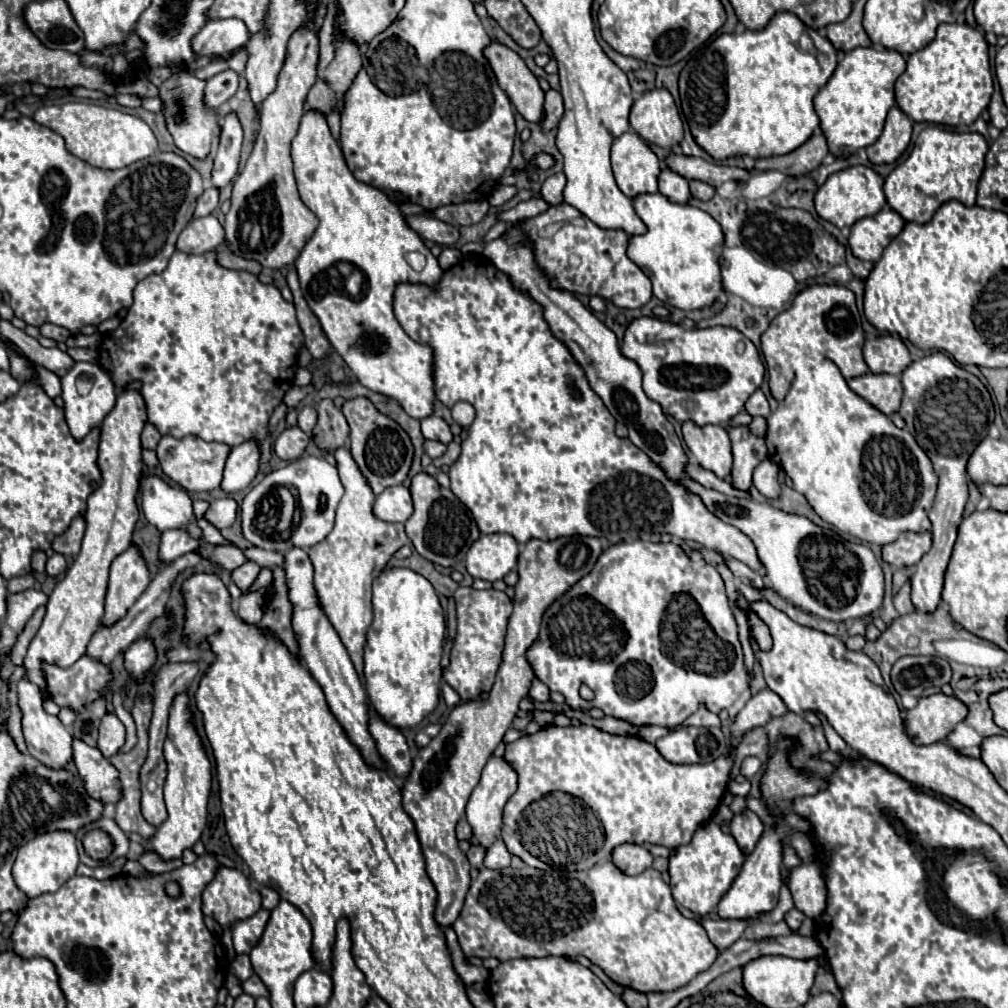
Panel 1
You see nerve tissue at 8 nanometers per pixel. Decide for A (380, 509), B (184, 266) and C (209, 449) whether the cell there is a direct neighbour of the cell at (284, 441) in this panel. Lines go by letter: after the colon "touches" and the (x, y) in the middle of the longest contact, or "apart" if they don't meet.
A: apart
B: touches (272, 445)
C: apart

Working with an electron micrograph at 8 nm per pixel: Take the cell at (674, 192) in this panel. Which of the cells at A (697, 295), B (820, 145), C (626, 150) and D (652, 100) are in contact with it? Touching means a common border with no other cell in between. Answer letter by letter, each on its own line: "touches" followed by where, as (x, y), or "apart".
A: touches (671, 200)
B: apart
C: touches (658, 177)
D: apart

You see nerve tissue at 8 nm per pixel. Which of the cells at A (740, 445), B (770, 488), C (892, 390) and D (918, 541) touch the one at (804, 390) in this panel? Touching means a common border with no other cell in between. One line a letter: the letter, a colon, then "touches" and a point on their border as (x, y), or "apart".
A: touches (766, 447)
B: touches (774, 462)
C: touches (866, 401)
D: touches (904, 533)

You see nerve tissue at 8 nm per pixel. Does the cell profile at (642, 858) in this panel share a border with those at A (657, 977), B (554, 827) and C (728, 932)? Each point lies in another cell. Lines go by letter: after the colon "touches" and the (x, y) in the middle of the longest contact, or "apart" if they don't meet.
A: touches (626, 873)
B: touches (631, 843)
C: apart

